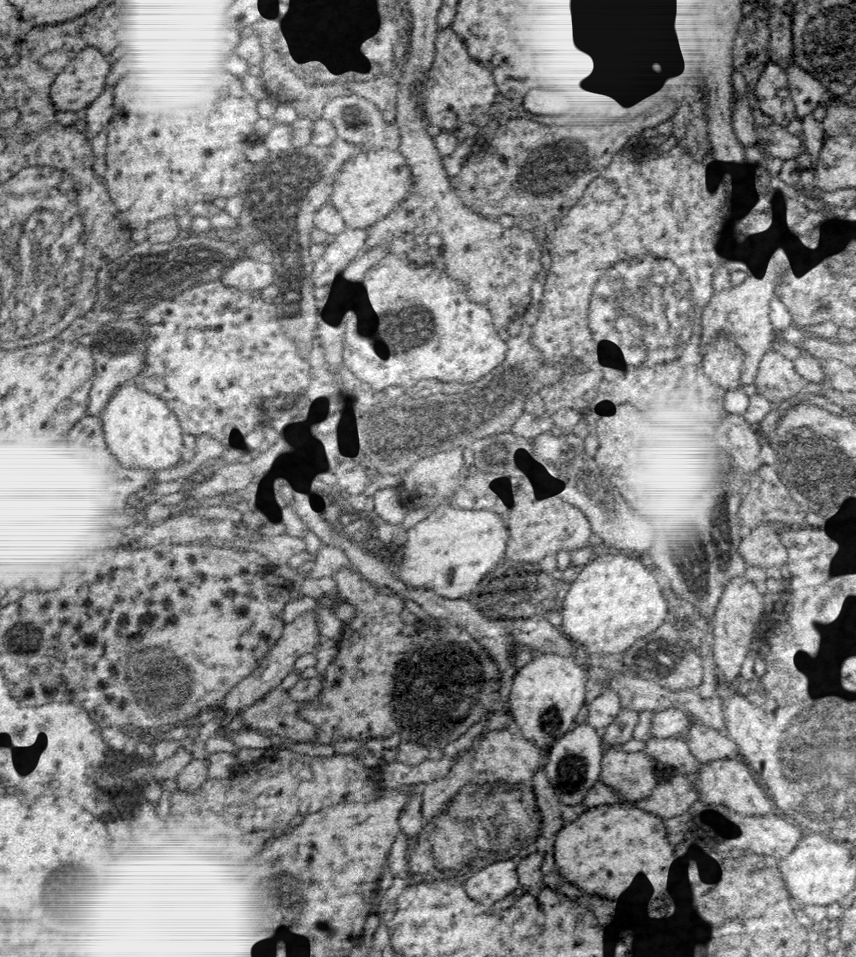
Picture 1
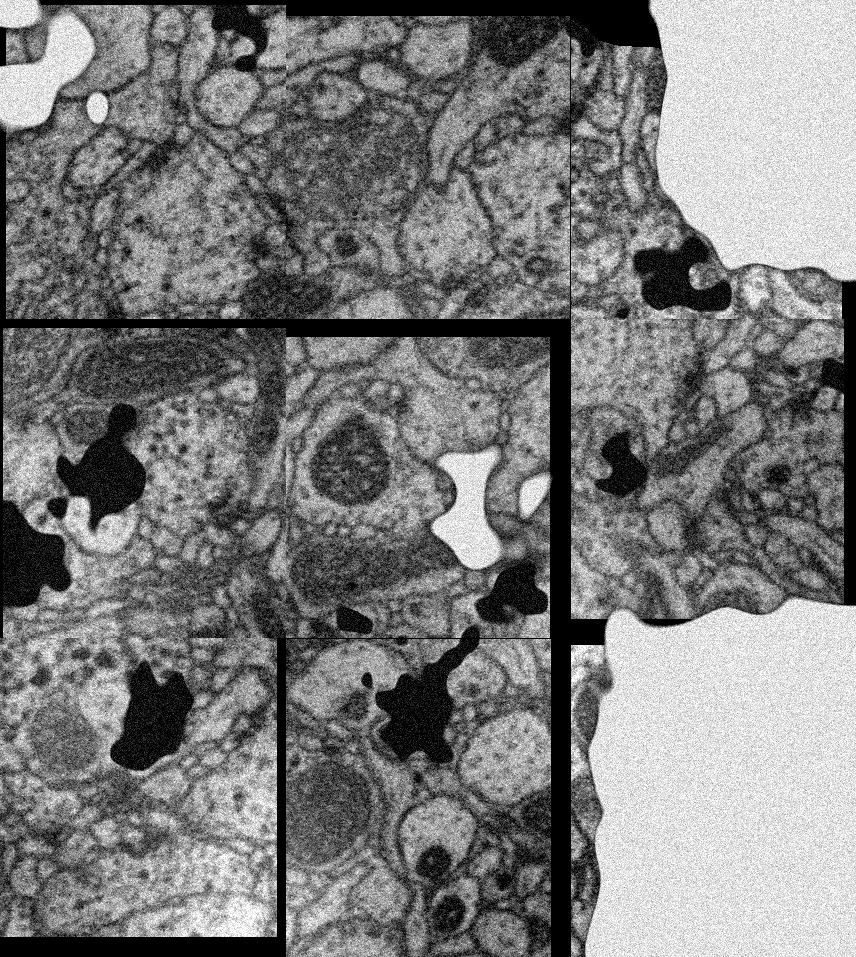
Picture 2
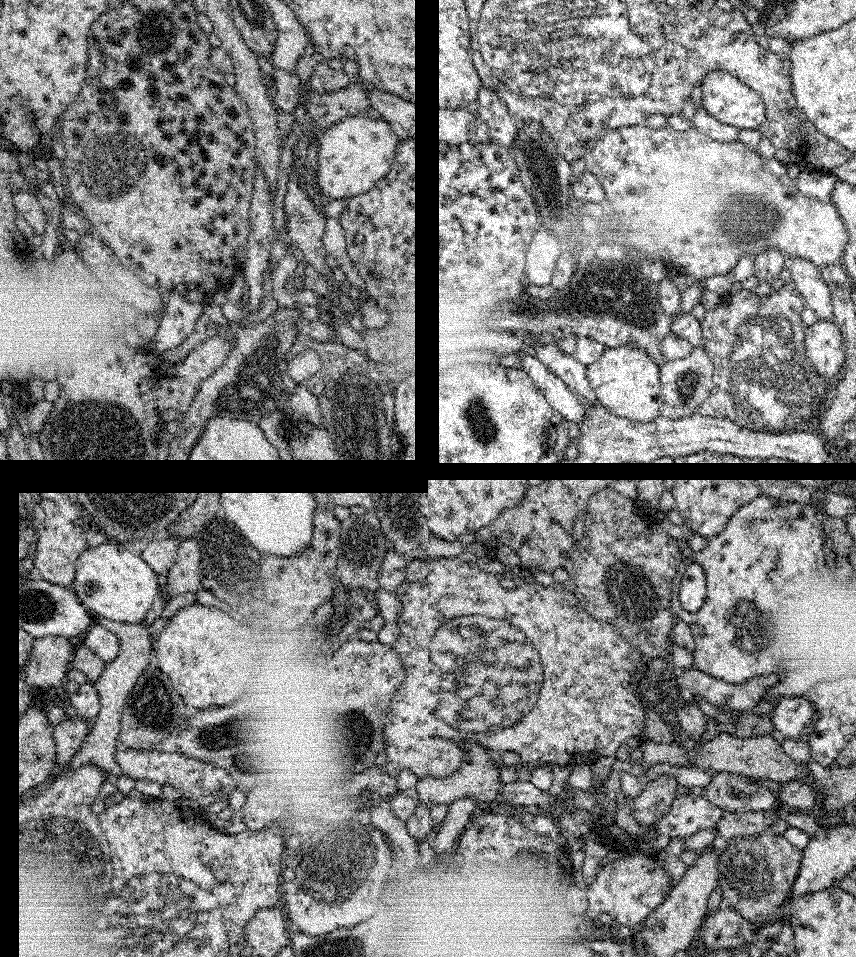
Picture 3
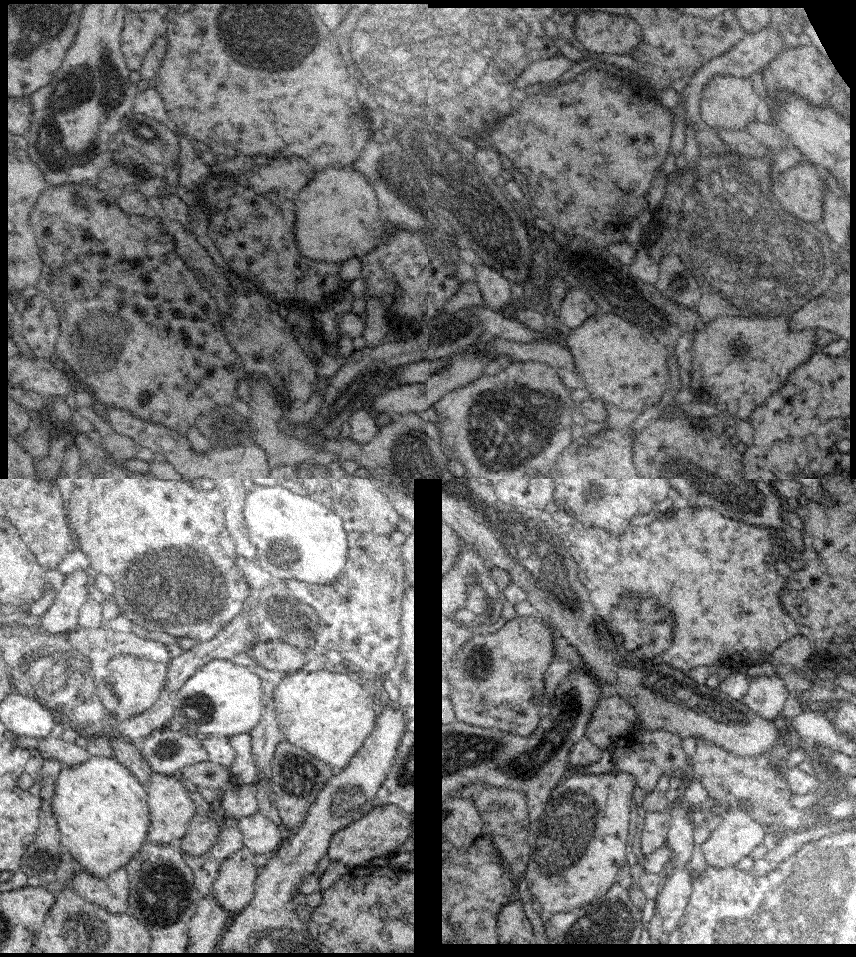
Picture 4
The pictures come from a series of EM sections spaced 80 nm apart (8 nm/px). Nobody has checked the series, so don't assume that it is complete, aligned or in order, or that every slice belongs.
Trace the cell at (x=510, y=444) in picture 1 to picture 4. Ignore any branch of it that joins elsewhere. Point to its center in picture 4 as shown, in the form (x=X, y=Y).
(x=446, y=545)

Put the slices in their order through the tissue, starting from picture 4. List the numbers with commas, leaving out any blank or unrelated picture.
4, 2, 1, 3

